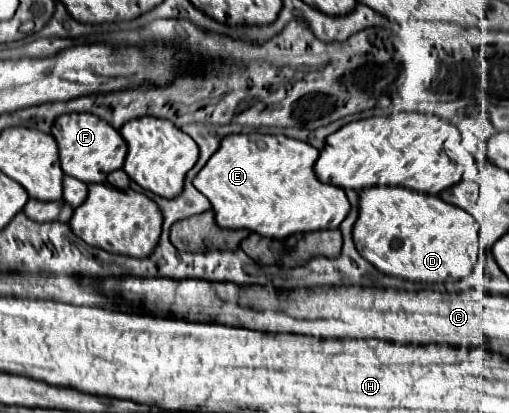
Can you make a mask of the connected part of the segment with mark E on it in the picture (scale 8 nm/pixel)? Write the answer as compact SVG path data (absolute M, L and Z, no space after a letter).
M231 134L221 140L219 150L195 176L193 186L205 194L213 206L215 220L221 228L247 228L269 238L287 238L295 232L336 229L349 214L349 200L343 188L323 184L317 180L313 166L319 158L319 150L307 142L277 134Z

